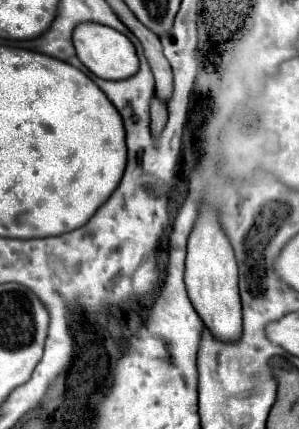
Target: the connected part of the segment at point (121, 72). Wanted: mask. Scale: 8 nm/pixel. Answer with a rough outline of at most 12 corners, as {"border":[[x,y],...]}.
{"border":[[81,23],[79,61],[101,79],[137,73],[135,45],[119,31]]}

